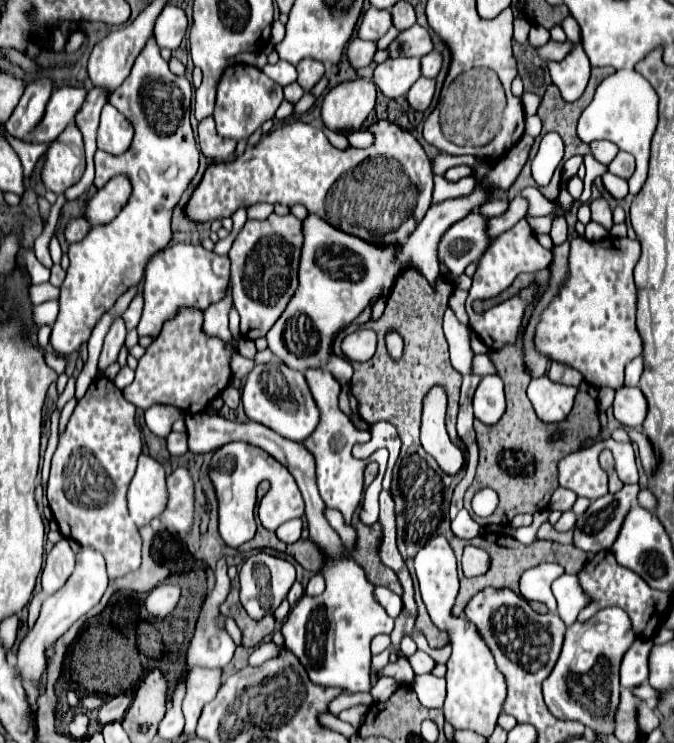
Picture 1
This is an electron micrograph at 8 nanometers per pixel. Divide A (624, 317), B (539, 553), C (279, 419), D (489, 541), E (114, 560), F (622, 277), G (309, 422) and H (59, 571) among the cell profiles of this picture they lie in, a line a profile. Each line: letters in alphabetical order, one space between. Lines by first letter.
A F
B D
C G
E
H

